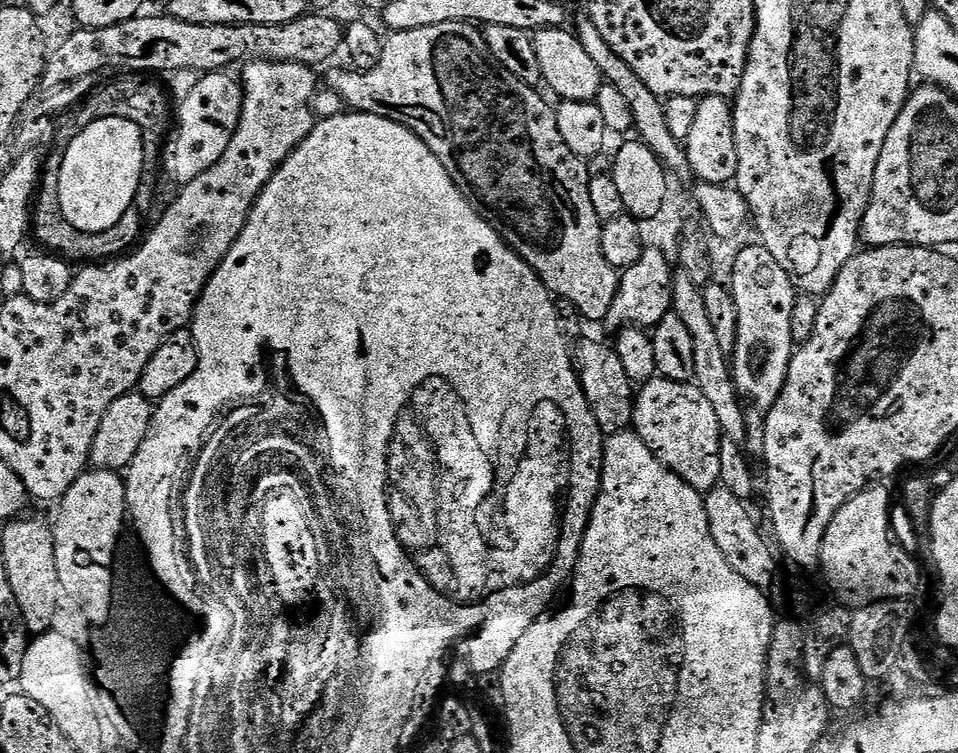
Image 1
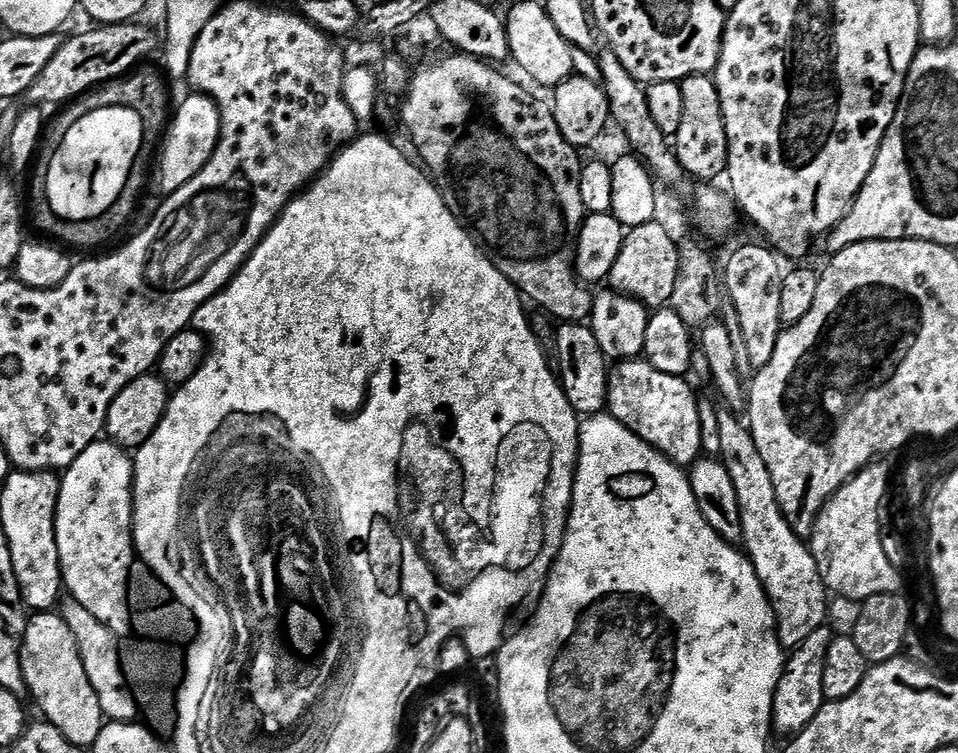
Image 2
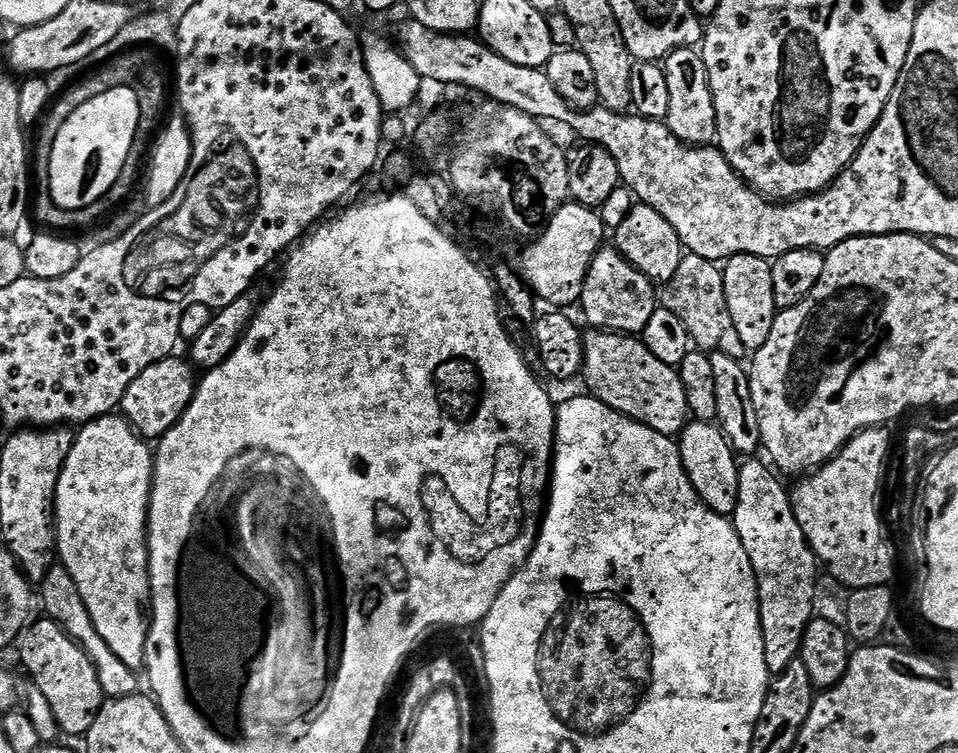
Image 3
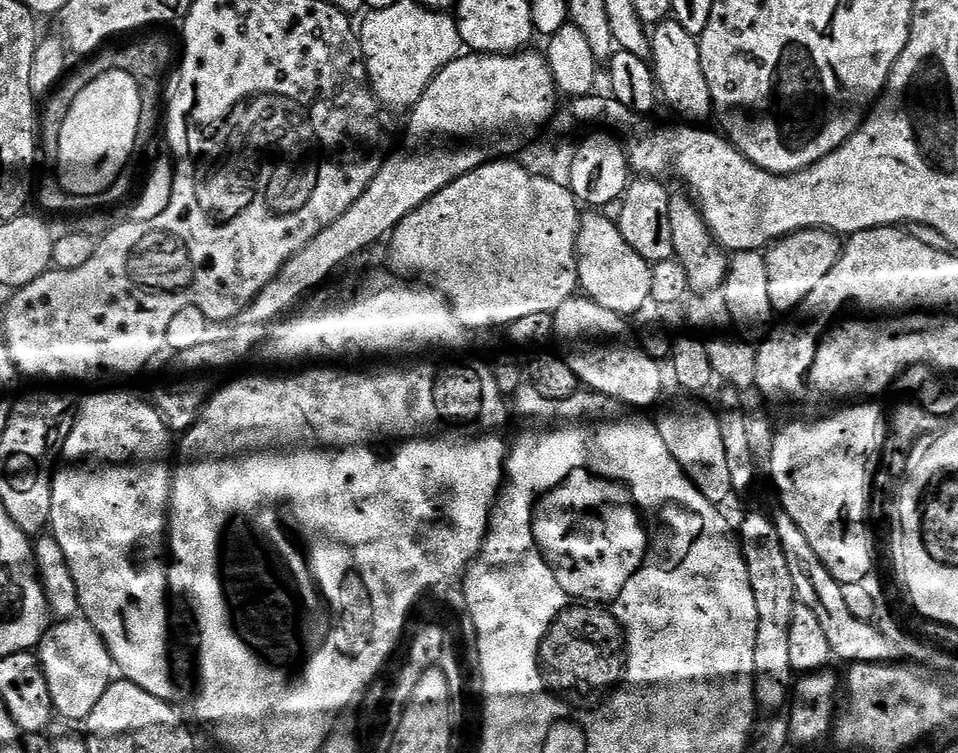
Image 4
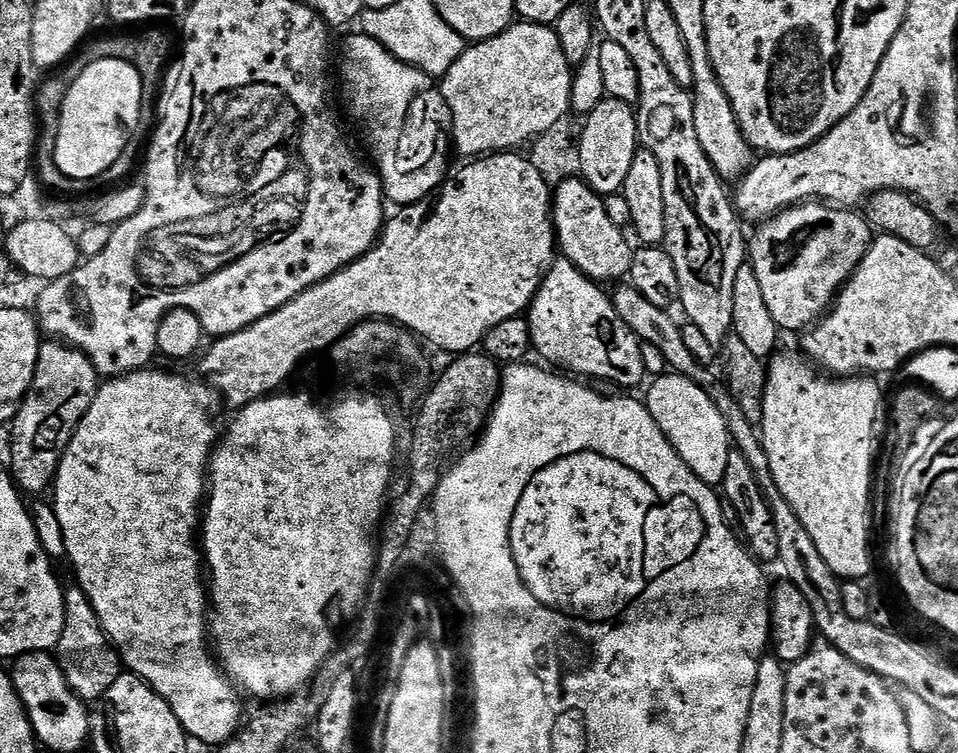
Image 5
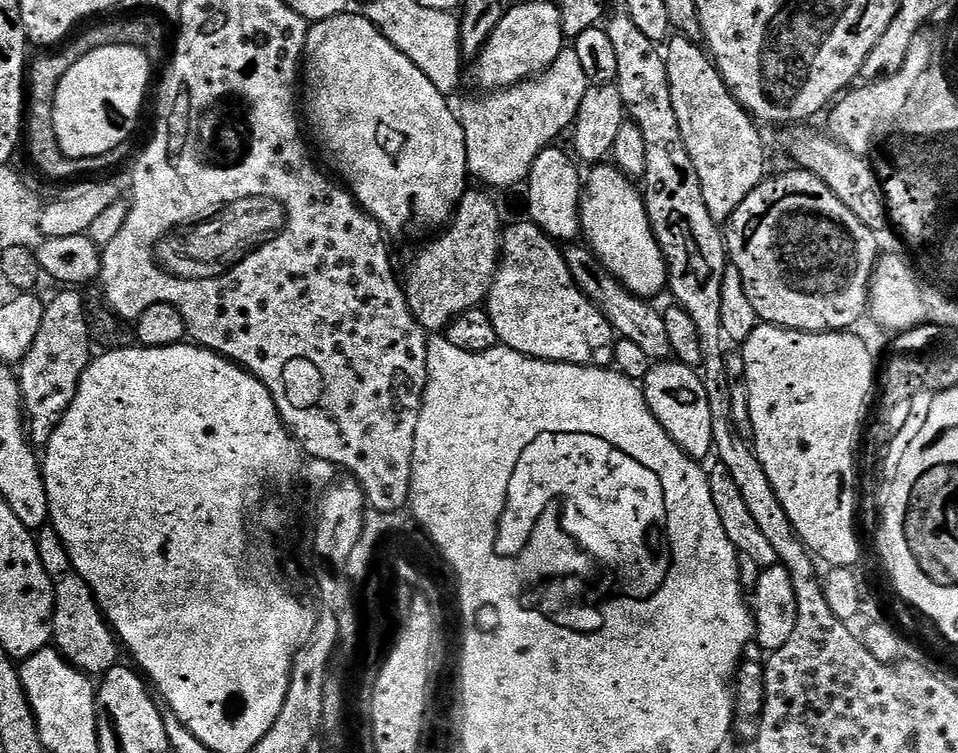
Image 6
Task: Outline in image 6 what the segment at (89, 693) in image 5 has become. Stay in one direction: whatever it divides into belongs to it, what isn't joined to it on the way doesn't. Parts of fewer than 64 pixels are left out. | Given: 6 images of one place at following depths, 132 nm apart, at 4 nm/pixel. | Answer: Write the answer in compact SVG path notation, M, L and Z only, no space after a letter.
M55 538L41 539L38 543L38 554L42 558L42 566L52 583L54 594L54 614L52 615L52 644L69 662L86 675L103 678L111 668L117 667L116 648L118 637L112 631L112 625L104 618L104 612L98 606L90 586L74 570L74 562L70 562L70 554L66 546Z

